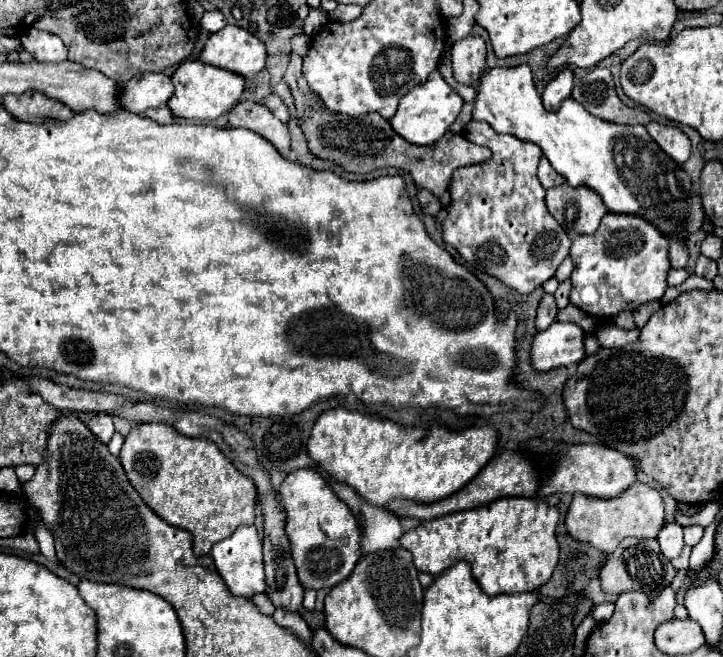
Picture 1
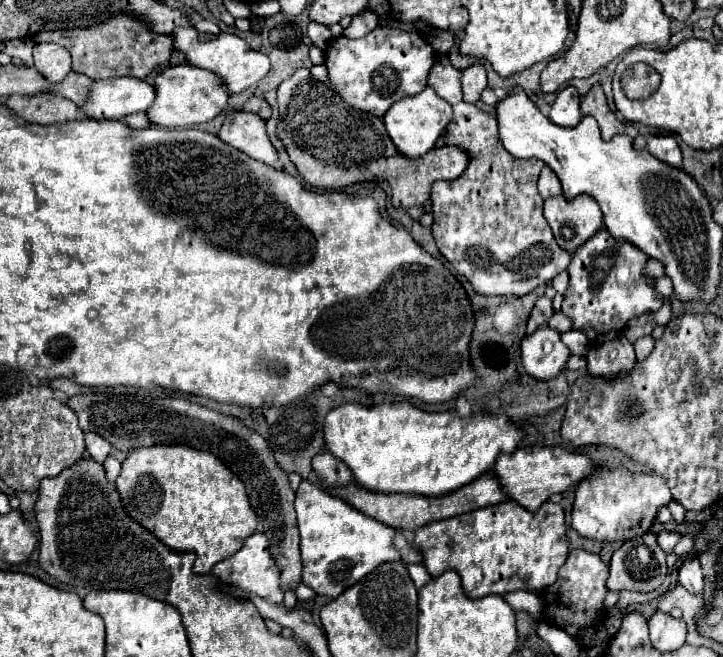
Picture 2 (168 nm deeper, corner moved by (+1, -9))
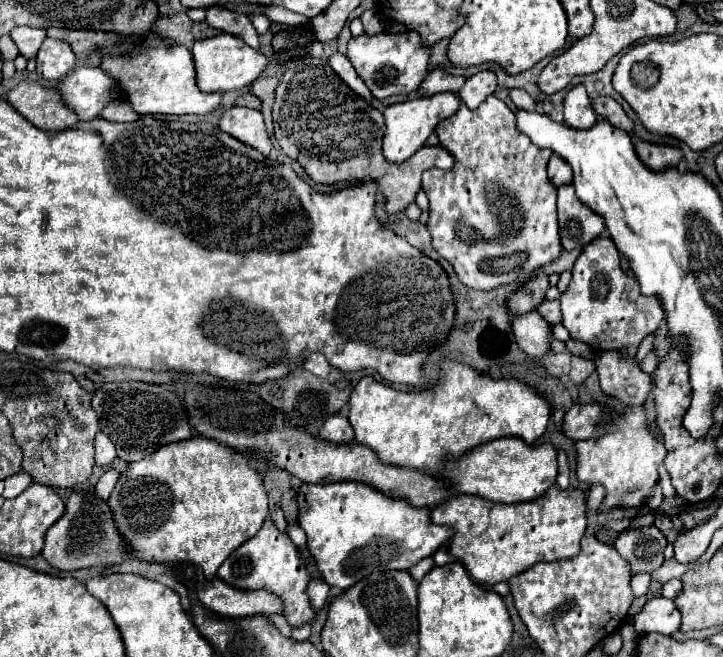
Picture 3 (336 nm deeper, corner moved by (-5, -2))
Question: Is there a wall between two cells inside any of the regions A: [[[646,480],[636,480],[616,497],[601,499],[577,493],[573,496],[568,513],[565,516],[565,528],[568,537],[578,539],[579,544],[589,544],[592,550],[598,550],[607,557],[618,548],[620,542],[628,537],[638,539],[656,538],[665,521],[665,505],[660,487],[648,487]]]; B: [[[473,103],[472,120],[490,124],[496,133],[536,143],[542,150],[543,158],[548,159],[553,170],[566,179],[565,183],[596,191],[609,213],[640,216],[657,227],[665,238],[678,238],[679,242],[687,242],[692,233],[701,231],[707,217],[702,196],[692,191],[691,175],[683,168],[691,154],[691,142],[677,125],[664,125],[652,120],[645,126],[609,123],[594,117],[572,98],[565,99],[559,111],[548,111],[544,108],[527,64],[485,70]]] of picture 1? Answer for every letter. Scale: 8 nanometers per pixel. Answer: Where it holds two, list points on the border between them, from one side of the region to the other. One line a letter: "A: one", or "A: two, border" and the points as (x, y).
A: one
B: two, border (645, 126), (644, 128), (649, 136), (671, 158), (682, 165)

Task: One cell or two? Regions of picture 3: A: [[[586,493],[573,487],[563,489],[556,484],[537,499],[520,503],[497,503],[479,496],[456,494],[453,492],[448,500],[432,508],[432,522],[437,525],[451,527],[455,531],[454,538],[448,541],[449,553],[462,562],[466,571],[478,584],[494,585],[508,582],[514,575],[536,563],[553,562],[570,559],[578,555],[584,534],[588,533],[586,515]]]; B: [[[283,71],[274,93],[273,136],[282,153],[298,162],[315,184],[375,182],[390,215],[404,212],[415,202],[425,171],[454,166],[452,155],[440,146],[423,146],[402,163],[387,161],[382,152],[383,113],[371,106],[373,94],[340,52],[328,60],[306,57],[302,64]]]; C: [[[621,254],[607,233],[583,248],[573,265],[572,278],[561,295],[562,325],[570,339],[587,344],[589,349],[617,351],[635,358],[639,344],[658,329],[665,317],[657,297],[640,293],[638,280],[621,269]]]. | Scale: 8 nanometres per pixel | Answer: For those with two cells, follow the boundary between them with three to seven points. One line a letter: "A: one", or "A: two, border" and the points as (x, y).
A: one
B: two, border (328, 59), (328, 63), (334, 72), (356, 94), (363, 97), (370, 104)
C: one

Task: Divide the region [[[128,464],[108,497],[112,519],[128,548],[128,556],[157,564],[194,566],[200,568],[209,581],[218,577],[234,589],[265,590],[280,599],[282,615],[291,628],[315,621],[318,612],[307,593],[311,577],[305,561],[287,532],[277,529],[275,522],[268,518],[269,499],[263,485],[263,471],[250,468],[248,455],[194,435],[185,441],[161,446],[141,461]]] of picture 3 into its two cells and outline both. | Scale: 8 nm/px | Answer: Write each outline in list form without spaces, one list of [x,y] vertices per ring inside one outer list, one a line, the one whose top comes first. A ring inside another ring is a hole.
[[[194,435],[185,441],[161,446],[141,461],[128,464],[108,497],[108,505],[128,548],[128,556],[137,560],[194,566],[211,581],[227,557],[254,537],[268,519],[269,499],[263,485],[263,471],[250,468],[248,455],[237,453],[218,441]]]
[[[268,518],[263,522],[261,530],[235,549],[219,566],[218,578],[232,585],[234,589],[245,591],[265,590],[276,595],[282,604],[282,615],[291,628],[299,628],[312,624],[318,612],[313,608],[309,597],[308,586],[311,577],[305,561],[301,558],[300,549],[287,535],[277,529],[275,522]]]

